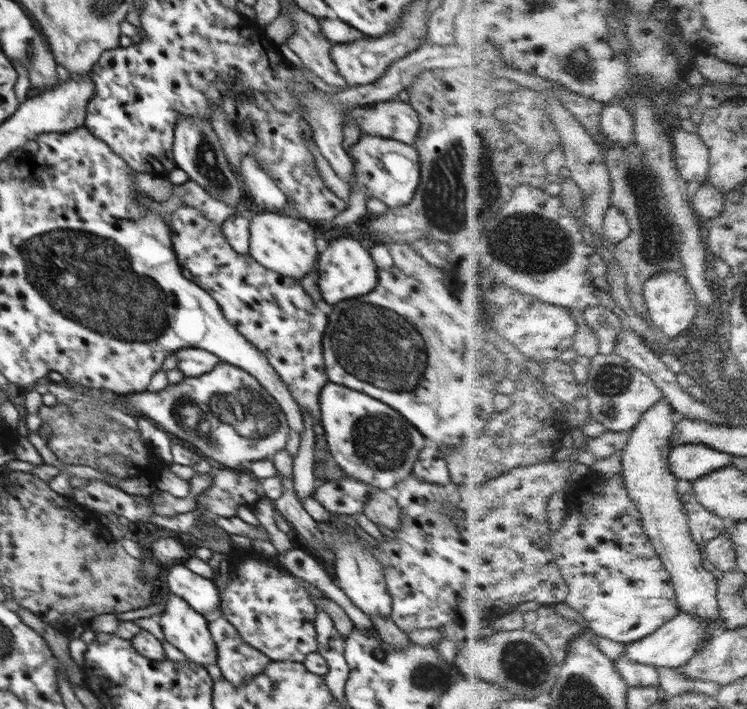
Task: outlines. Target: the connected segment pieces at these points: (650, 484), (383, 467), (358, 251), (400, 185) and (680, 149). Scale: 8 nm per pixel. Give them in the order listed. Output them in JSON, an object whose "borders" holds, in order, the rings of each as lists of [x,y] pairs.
{"borders":[[[[667,398],[657,402],[644,413],[641,423],[631,432],[623,452],[623,473],[626,475],[626,486],[629,487],[634,502],[638,503],[644,514],[646,531],[665,560],[666,569],[673,576],[681,610],[698,615],[709,623],[715,623],[722,619],[720,580],[711,570],[704,568],[703,550],[693,538],[690,513],[678,490],[681,479],[673,473],[671,466],[670,457],[674,448],[671,438],[680,419],[681,415]]],[[[330,381],[320,389],[319,405],[327,450],[347,476],[393,492],[413,472],[419,452],[426,447],[426,437],[394,408]]],[[[342,237],[327,243],[326,250],[319,253],[317,270],[320,277],[317,285],[323,298],[322,304],[326,308],[340,300],[360,297],[372,292],[379,281],[379,268],[370,251],[352,237]]],[[[362,134],[358,143],[352,146],[349,154],[354,163],[353,178],[350,179],[350,190],[366,190],[369,199],[378,198],[390,210],[407,205],[417,193],[421,180],[421,163],[417,147],[405,142]]],[[[678,128],[674,134],[674,155],[683,177],[695,188],[704,185],[711,173],[711,148],[700,134]]]]}

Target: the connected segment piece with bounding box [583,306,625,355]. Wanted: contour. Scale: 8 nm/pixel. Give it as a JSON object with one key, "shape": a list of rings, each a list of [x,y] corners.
{"shape":[[[594,306],[584,310],[583,313],[586,323],[596,330],[600,338],[600,354],[612,354],[617,347],[618,335],[625,322],[605,306]]]}

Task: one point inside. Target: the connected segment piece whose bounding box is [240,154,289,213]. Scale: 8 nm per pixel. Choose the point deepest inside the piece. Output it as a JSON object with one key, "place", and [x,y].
{"place":[261,189]}

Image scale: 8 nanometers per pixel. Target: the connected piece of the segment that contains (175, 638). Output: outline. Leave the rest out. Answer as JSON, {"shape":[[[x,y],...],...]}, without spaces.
{"shape":[[[167,595],[166,609],[157,617],[165,640],[176,646],[189,662],[202,667],[217,665],[217,646],[207,618],[182,598]]]}

